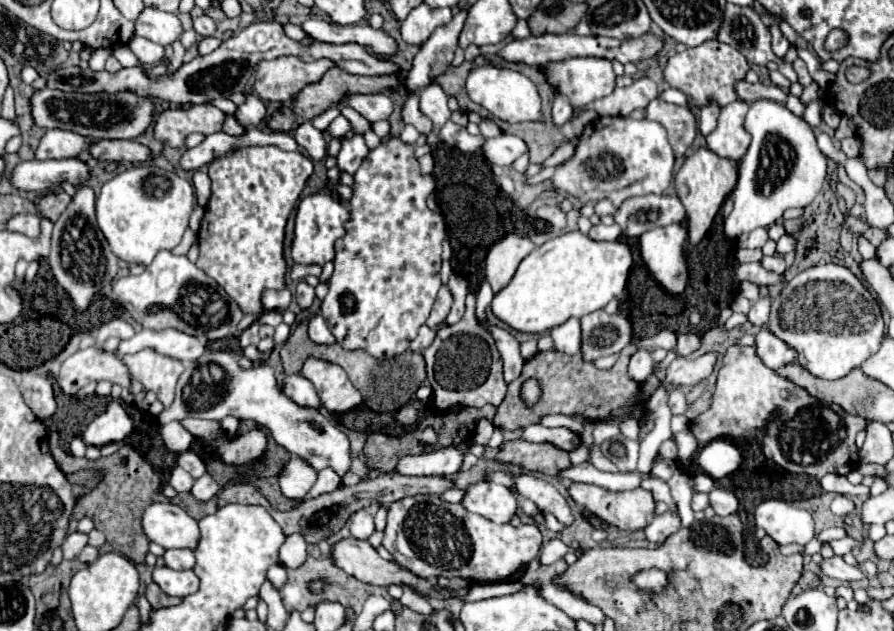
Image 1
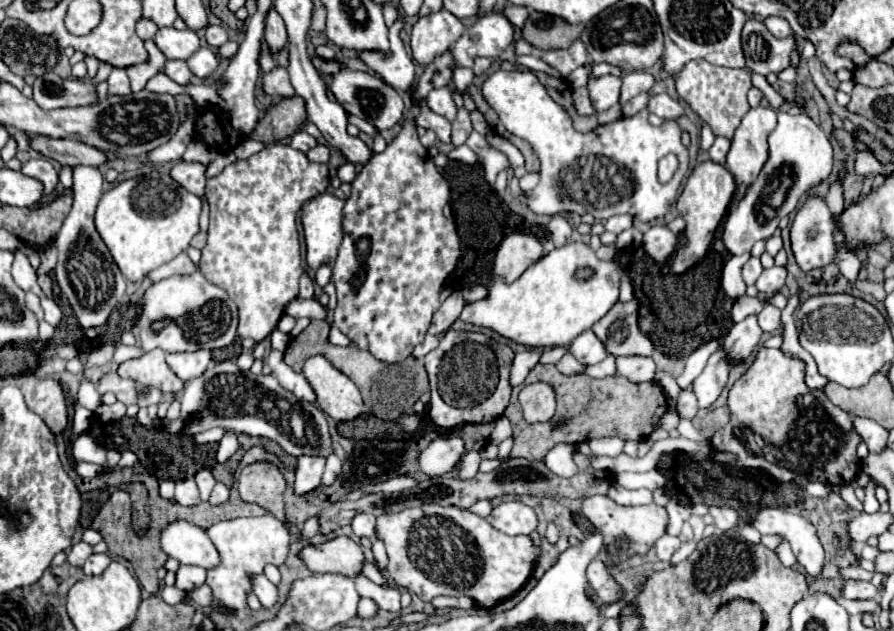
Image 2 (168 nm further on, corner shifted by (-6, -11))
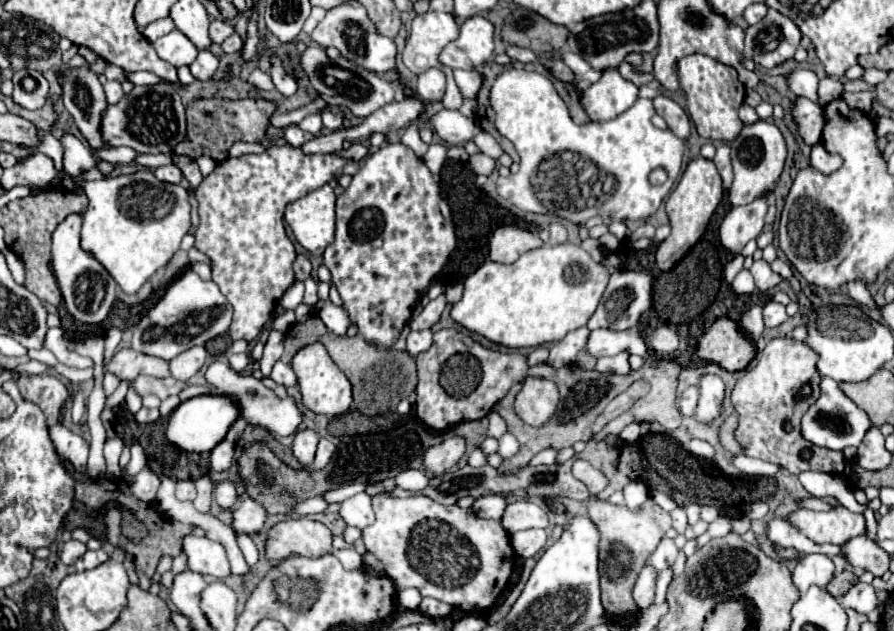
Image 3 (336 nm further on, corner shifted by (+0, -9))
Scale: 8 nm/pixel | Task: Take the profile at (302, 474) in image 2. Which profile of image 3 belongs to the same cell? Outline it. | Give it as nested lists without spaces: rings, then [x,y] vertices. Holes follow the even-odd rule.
[[[300,429],[294,433],[294,443],[292,443],[292,451],[296,455],[296,459],[310,469],[312,461],[314,461],[314,453],[316,453],[316,445],[318,445],[318,433],[314,429]]]

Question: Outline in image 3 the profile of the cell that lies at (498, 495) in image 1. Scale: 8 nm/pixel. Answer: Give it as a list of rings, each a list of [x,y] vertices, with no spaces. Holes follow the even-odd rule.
[[[518,501],[518,503],[512,503],[506,507],[506,513],[502,517],[502,527],[508,533],[516,533],[516,531],[530,529],[530,527],[546,529],[548,517],[538,505],[534,505],[530,501]]]

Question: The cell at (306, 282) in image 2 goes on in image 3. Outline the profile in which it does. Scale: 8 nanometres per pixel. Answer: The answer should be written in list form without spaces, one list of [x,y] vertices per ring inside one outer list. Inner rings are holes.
[[[298,255],[296,261],[294,261],[294,273],[296,273],[296,279],[306,281],[306,279],[310,277],[310,271],[312,271],[312,265],[310,265],[308,255]]]

